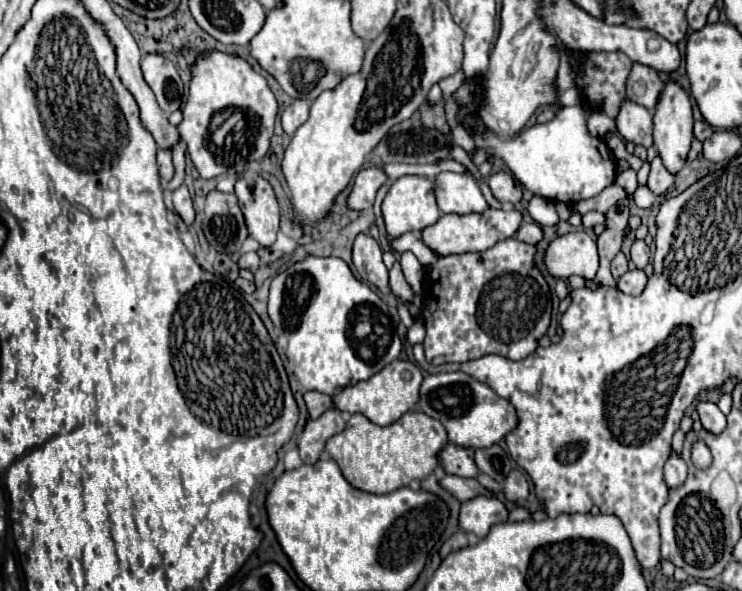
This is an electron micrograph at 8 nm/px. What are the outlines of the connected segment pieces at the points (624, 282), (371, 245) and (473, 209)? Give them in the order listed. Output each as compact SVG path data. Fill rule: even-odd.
M638 269L626 271L618 279L618 289L628 293L628 295L640 295L644 291L644 287L646 287L646 281L648 281L648 277L646 277L644 271L638 271Z
M360 233L356 237L352 259L354 259L354 265L364 281L372 283L379 291L390 295L388 269L382 263L382 249L370 235Z
M442 171L434 177L436 203L442 213L482 213L488 209L488 203L476 183L468 173L450 173Z

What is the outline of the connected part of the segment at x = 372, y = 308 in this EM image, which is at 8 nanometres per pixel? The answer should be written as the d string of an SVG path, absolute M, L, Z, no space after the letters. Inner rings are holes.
M308 255L278 273L270 283L268 315L284 323L288 335L286 357L294 365L294 375L308 391L316 389L334 395L338 393L334 389L344 389L372 377L402 351L386 303L366 283L356 279L340 257ZM358 319L372 325L372 331L364 339L354 335Z

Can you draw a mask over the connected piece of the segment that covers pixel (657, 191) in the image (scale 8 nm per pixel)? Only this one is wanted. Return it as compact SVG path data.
M656 155L650 163L650 175L648 175L648 189L654 193L654 195L662 195L666 193L666 189L674 183L674 175L670 175L670 171L666 171L662 159Z

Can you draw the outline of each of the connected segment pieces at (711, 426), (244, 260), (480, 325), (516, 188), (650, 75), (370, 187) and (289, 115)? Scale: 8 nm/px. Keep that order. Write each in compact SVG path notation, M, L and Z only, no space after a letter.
M702 401L696 405L696 411L700 415L702 425L710 431L710 433L720 433L726 427L726 415L718 409L716 403L710 401Z
M244 253L244 255L240 255L240 259L238 259L238 267L240 269L250 269L252 273L260 267L260 259L258 259L258 255L256 253Z
M404 233L398 239L392 239L392 249L398 251L412 251L418 261L426 269L428 289L424 291L424 307L422 317L426 325L426 339L424 339L424 351L426 359L432 365L442 363L462 363L468 359L482 357L484 353L496 353L508 359L524 359L538 347L538 333L546 333L550 325L552 315L552 301L550 301L550 289L542 275L542 271L534 263L536 245L522 243L518 239L506 239L496 243L492 249L482 253L464 253L462 255L438 255L422 239L414 233Z
M494 173L488 179L492 195L504 205L516 205L522 199L522 185L510 173Z
M634 63L626 81L626 97L638 105L644 105L648 111L654 111L664 83L658 77L658 71L652 67Z
M380 167L360 169L358 175L354 177L352 191L350 191L348 199L346 199L348 209L352 209L352 211L372 209L374 195L376 195L376 191L384 185L386 179L388 179L388 177L386 177L386 173L384 173Z
M294 99L282 113L282 127L288 135L292 135L306 119L308 119L308 111L310 111L310 105L304 101L304 99Z

